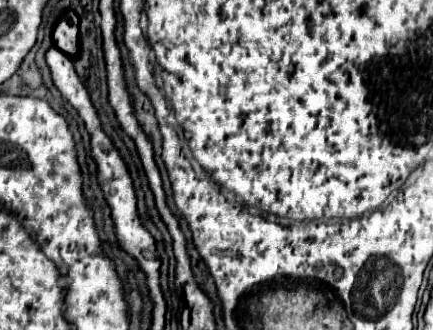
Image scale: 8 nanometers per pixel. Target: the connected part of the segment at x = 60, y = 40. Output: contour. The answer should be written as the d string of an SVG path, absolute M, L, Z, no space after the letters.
M62 19L56 21L56 25L52 29L52 39L54 39L54 43L60 51L64 51L66 55L76 55L76 51L78 51L78 31L72 25L62 23Z

